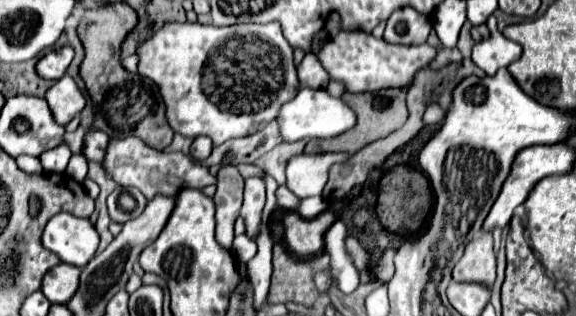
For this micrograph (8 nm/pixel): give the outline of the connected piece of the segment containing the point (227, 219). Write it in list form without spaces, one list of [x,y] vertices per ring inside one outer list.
[[[221,165],[217,173],[217,191],[213,201],[217,207],[217,239],[223,247],[231,247],[233,243],[233,223],[239,215],[243,183],[245,179],[235,165]]]

